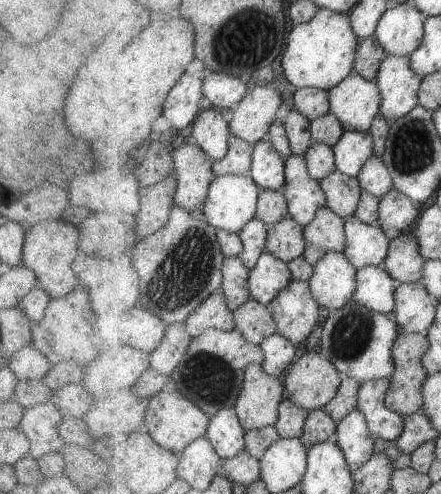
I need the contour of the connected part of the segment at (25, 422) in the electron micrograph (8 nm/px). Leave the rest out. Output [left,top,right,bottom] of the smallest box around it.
[17,404,63,458]

